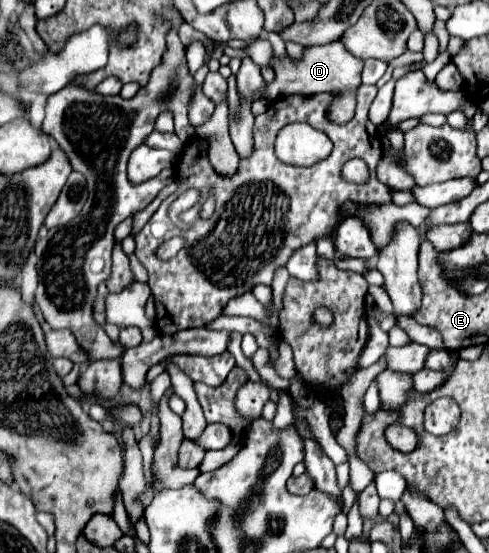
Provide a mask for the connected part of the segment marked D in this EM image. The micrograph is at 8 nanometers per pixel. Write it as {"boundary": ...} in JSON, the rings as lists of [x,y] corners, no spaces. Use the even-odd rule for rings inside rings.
{"boundary":[[[257,40],[251,46],[243,50],[243,58],[251,58],[257,66],[271,66],[275,68],[275,80],[271,84],[267,84],[265,94],[267,100],[279,100],[285,98],[289,94],[319,94],[319,92],[331,92],[333,94],[333,102],[329,106],[329,122],[333,124],[347,124],[353,114],[355,114],[355,92],[361,84],[361,72],[363,72],[363,60],[355,58],[345,46],[343,42],[335,40],[323,46],[307,46],[303,50],[303,56],[299,60],[291,60],[289,56],[285,58],[275,58],[273,56],[273,48],[269,44],[269,40]]]}

